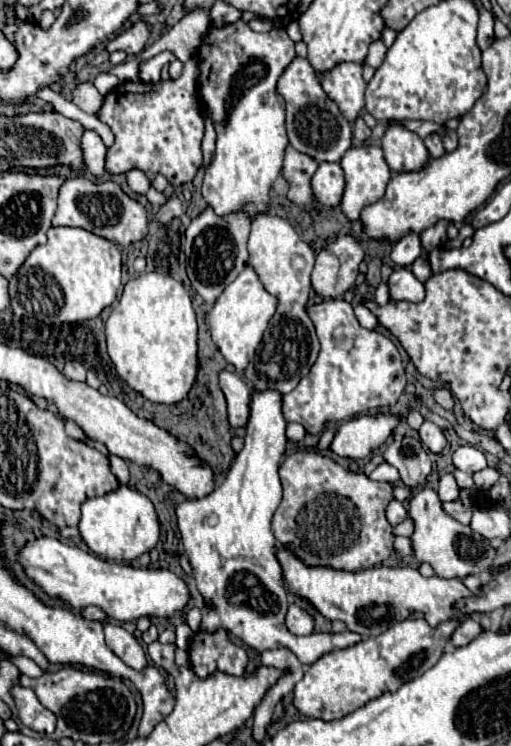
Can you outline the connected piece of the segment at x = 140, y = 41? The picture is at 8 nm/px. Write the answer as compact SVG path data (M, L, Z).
M137 21L131 29L123 31L121 35L117 35L115 39L111 39L107 43L107 51L125 51L125 53L141 53L145 49L145 43L147 43L147 37L149 37L149 27L143 23L143 21Z

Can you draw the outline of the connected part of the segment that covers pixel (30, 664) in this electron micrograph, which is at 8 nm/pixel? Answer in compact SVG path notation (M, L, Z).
M17 657L17 659L11 659L17 667L19 667L19 671L23 673L23 675L27 675L27 677L41 677L43 675L43 671L37 667L37 663L35 661L31 661L31 659L27 659L27 657Z

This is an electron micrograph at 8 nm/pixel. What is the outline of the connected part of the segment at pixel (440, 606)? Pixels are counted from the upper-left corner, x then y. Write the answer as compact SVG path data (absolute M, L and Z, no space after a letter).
M287 547L277 553L277 559L293 593L311 601L327 619L345 621L349 631L355 631L365 639L385 633L391 625L409 619L413 613L423 613L431 627L449 619L461 621L465 615L455 603L473 595L461 579L441 579L437 575L427 579L411 567L371 567L357 573L335 571L331 567L307 567Z

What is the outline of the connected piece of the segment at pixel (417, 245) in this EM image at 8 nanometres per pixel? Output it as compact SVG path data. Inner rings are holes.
M409 233L405 235L401 241L397 241L393 245L393 251L391 251L391 261L399 267L411 267L413 261L421 255L423 247L421 247L421 241L419 241L419 235L417 233Z

